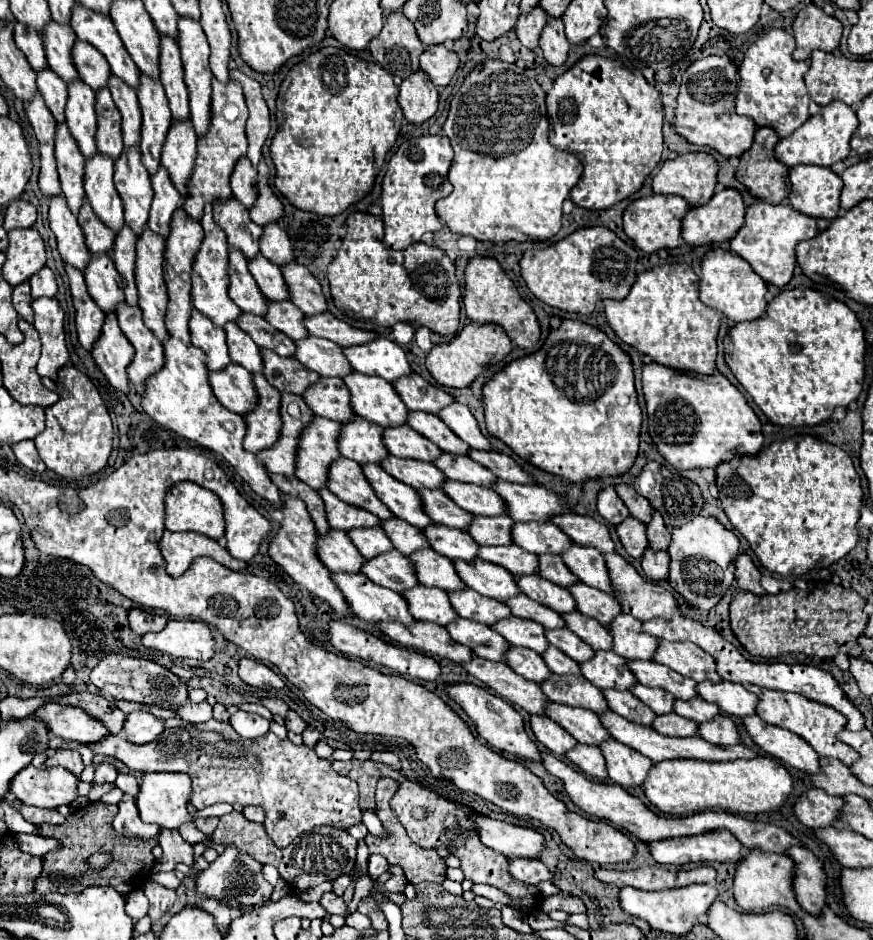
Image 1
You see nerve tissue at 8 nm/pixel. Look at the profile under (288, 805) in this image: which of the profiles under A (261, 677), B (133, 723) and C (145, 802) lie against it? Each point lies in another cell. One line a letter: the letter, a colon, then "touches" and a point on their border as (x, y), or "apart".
A: apart
B: touches (141, 744)
C: touches (176, 771)

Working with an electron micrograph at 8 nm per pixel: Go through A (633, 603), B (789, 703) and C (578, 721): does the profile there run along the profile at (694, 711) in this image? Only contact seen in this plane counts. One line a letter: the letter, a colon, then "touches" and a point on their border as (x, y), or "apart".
A: apart
B: apart
C: apart

